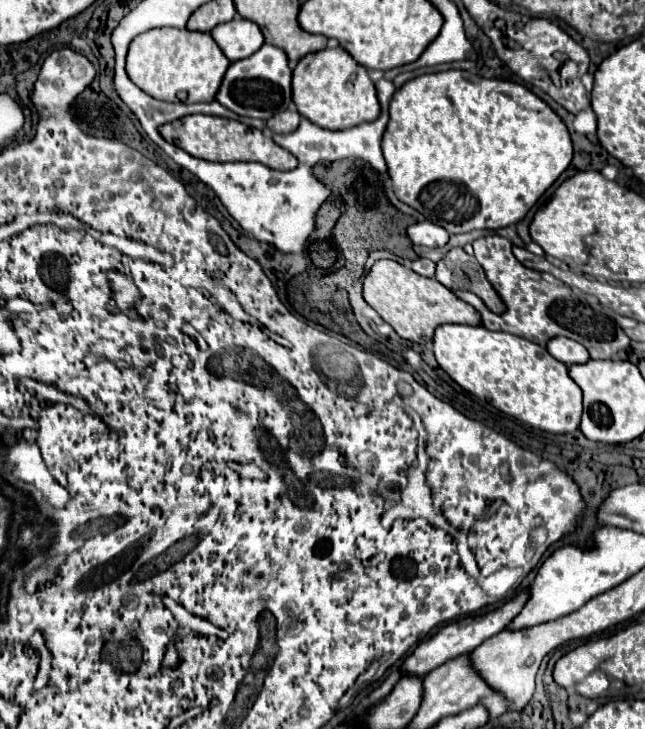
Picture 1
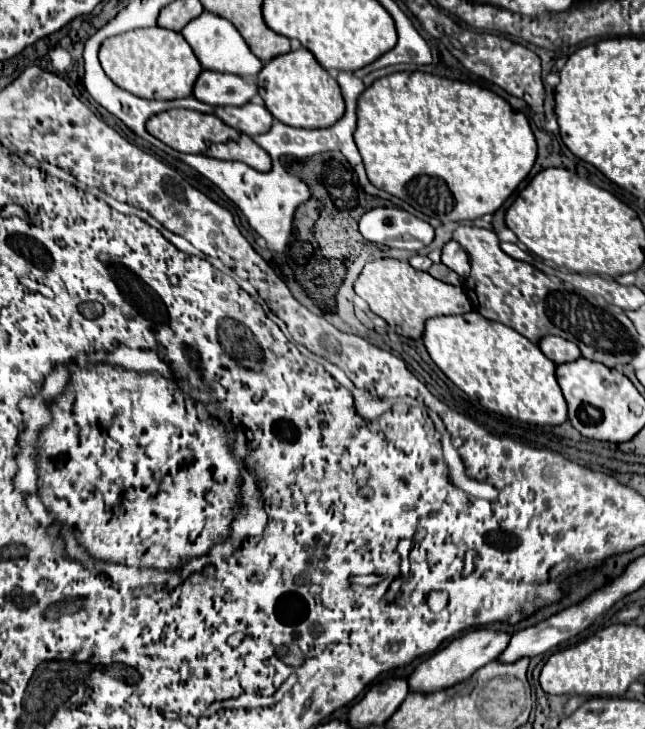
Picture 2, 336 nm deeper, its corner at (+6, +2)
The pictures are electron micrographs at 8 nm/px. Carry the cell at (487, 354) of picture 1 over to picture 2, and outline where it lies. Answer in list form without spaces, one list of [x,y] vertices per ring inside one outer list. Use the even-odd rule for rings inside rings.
[[[469,312],[461,316],[437,316],[429,318],[423,334],[425,348],[433,362],[441,368],[441,372],[461,388],[469,398],[477,400],[481,406],[503,414],[507,418],[515,418],[527,424],[563,424],[567,420],[567,406],[561,394],[561,388],[555,378],[555,364],[541,354],[541,350],[529,342],[525,336],[515,332],[513,328],[503,326],[501,322],[493,322],[483,318],[479,312]]]

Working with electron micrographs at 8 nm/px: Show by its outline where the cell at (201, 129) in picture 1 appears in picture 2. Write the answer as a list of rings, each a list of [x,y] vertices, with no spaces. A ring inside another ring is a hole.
[[[183,108],[172,109],[149,118],[147,130],[151,136],[159,138],[161,142],[165,142],[167,146],[171,146],[173,150],[179,150],[179,152],[203,154],[203,156],[211,156],[211,158],[219,158],[219,160],[239,160],[259,172],[271,170],[269,154],[261,146],[257,146],[247,134],[241,134],[241,132],[229,128],[215,114],[203,114],[203,112]]]

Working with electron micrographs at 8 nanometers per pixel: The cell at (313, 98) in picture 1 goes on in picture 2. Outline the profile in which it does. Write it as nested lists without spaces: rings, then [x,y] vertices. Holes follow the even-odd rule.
[[[299,48],[287,54],[281,54],[267,62],[257,74],[259,96],[265,102],[265,108],[279,122],[295,128],[329,128],[345,112],[345,102],[335,78],[327,74],[325,68],[313,58],[307,48]]]

